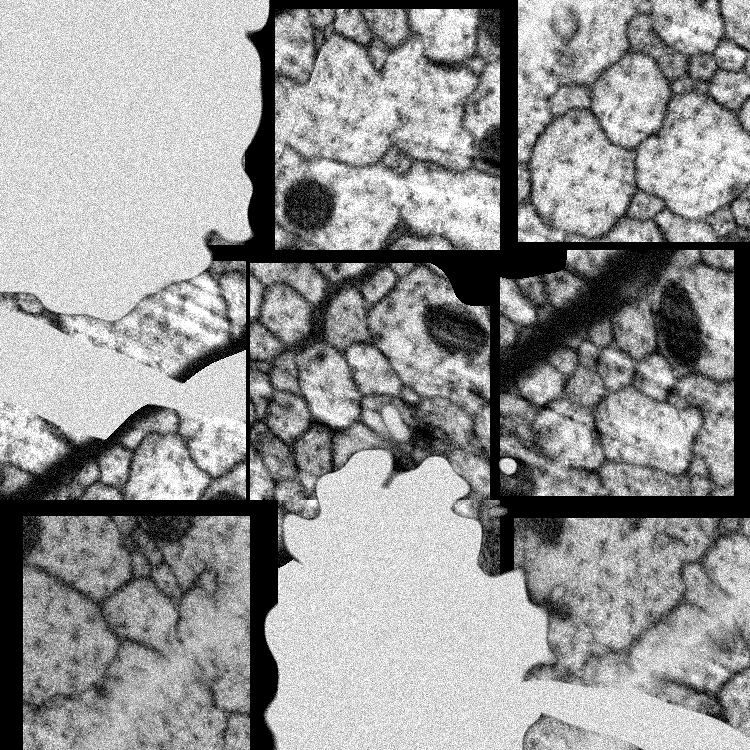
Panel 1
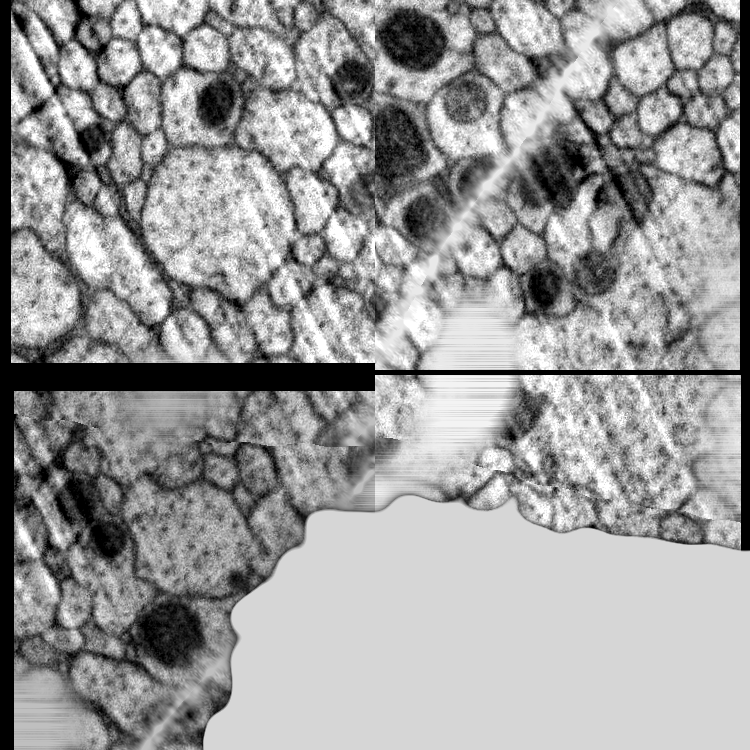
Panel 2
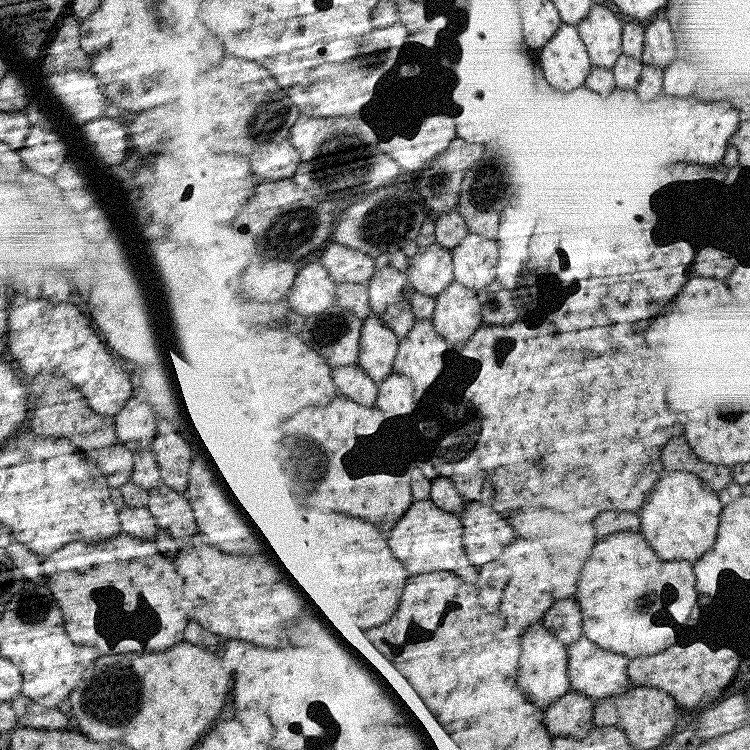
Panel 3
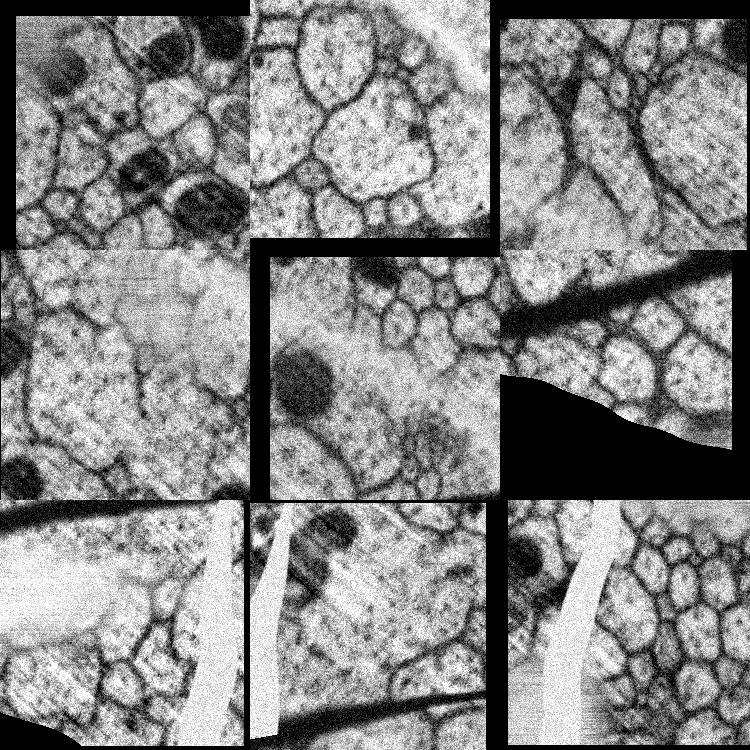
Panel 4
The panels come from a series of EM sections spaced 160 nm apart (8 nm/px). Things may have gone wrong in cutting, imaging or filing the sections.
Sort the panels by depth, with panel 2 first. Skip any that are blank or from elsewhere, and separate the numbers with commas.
2, 3, 1, 4

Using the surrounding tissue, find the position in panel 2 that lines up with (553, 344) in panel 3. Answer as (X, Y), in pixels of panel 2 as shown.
(597, 329)

